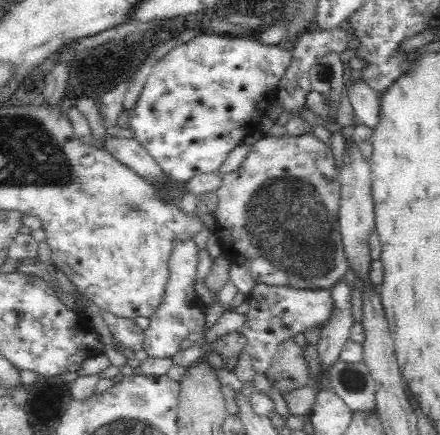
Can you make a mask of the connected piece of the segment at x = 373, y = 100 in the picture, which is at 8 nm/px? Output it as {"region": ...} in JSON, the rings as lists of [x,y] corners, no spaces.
{"region":[[[364,79],[345,82],[345,90],[353,107],[355,118],[360,124],[374,129],[380,121],[380,97]]]}

